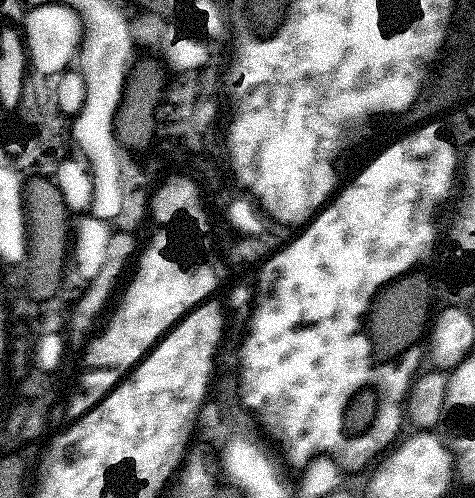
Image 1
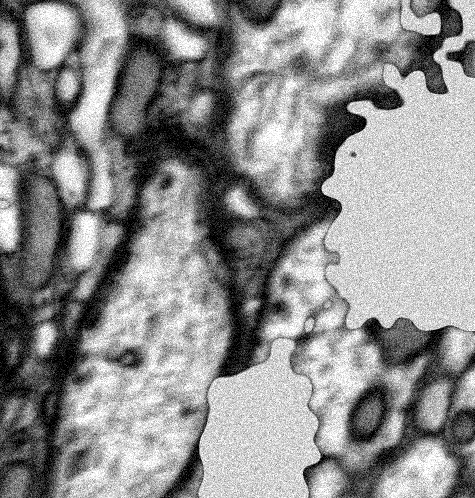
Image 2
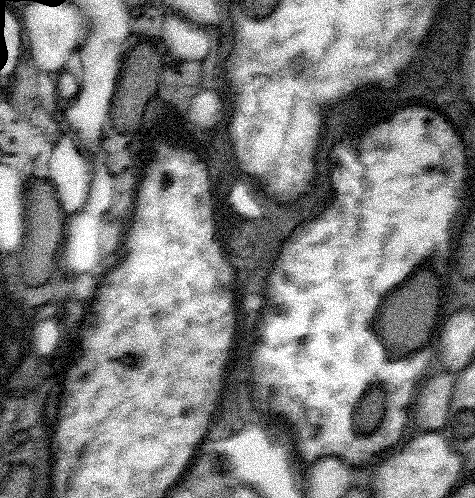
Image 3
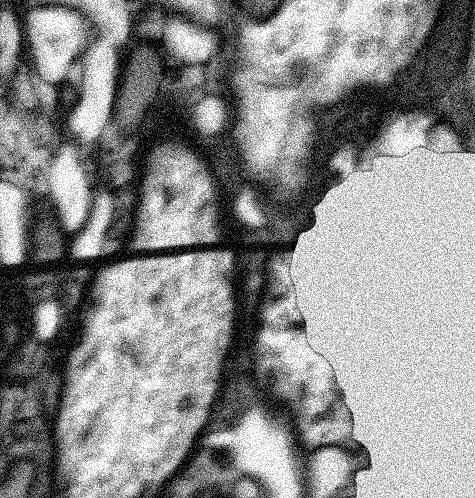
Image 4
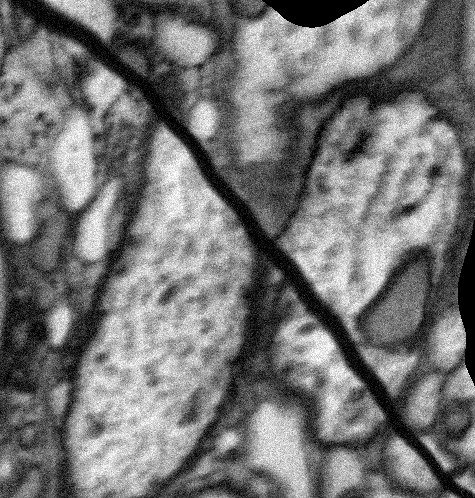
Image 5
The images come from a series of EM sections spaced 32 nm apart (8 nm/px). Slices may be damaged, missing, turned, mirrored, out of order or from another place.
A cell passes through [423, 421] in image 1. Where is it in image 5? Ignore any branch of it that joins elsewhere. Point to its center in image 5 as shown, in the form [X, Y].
[423, 401]

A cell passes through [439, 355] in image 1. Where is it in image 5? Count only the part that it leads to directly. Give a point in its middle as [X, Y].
[449, 337]

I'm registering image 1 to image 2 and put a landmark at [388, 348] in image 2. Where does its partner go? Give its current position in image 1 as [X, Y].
[381, 337]

